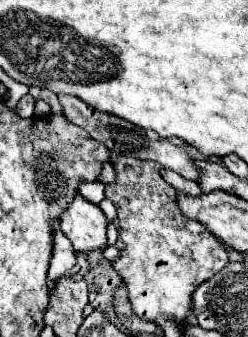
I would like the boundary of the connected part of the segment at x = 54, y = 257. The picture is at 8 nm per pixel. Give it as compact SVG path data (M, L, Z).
M59 220L53 222L53 252L51 252L51 264L49 264L49 274L47 274L47 282L49 288L53 290L57 280L63 278L77 262L75 250L69 242L69 238L63 236L63 232L59 230Z

